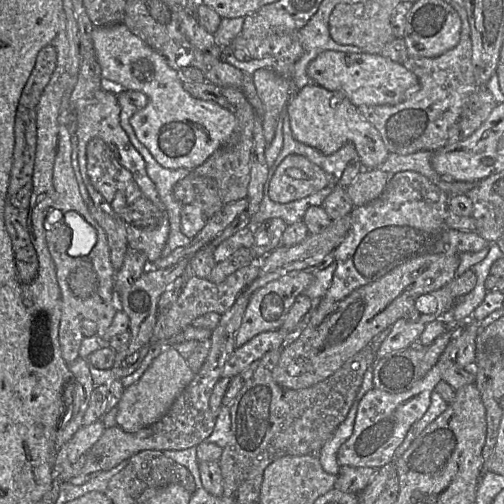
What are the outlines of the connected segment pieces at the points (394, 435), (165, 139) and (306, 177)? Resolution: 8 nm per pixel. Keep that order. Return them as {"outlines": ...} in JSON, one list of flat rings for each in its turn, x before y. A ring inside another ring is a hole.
{"outlines":[[[454,334,434,367,414,386,402,393,389,393,377,388,369,390,361,399,355,417,354,431,339,448,340,466,379,469,395,461,395,451,404,441,412,425,421,419,431,404,431,394,442,380,445,369,456,360,458,335]],[[124,23,93,27,92,42,102,78,107,84,117,89,134,90,147,95,148,104,144,108,138,109,131,117,130,124,139,141,163,167,193,170,214,154,233,132,236,118,232,111,214,101,191,96,183,87,184,78,181,73,171,68,160,53,134,35]],[[291,154,275,171,270,182,269,194,275,202,289,203,337,184,337,179,306,157]]]}

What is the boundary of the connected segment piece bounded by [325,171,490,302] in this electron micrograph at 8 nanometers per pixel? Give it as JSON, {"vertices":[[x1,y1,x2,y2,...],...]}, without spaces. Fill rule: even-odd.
{"vertices":[[402,171,390,175,384,191,376,200,354,207,350,212,351,228,344,241,333,251,336,269,325,299,340,301,357,288,378,280,393,268,421,255,462,254,489,247,490,243,477,232,455,230,446,224,448,200,449,197,432,180,418,172]]}

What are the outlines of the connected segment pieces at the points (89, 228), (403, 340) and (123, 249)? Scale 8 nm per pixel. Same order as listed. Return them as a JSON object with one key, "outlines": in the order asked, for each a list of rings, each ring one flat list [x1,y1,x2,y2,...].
{"outlines":[[[75,211,66,212,64,221,72,232,68,254,72,257,88,255,97,243,97,232,94,227]],[[400,318,390,328,388,336,381,343,377,350,377,359,387,354,409,348,411,344,420,338,426,325,414,322,406,318]],[[95,203,90,204,90,212,107,234,111,262,117,272,123,265,128,249,125,227,117,218,104,212]]]}

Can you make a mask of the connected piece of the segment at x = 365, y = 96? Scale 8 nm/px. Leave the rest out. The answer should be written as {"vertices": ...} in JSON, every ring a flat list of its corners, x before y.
{"vertices":[[327,50,310,62,307,72,314,83,325,89,343,93,357,107,400,104,419,86,418,78,413,72,382,54]]}

